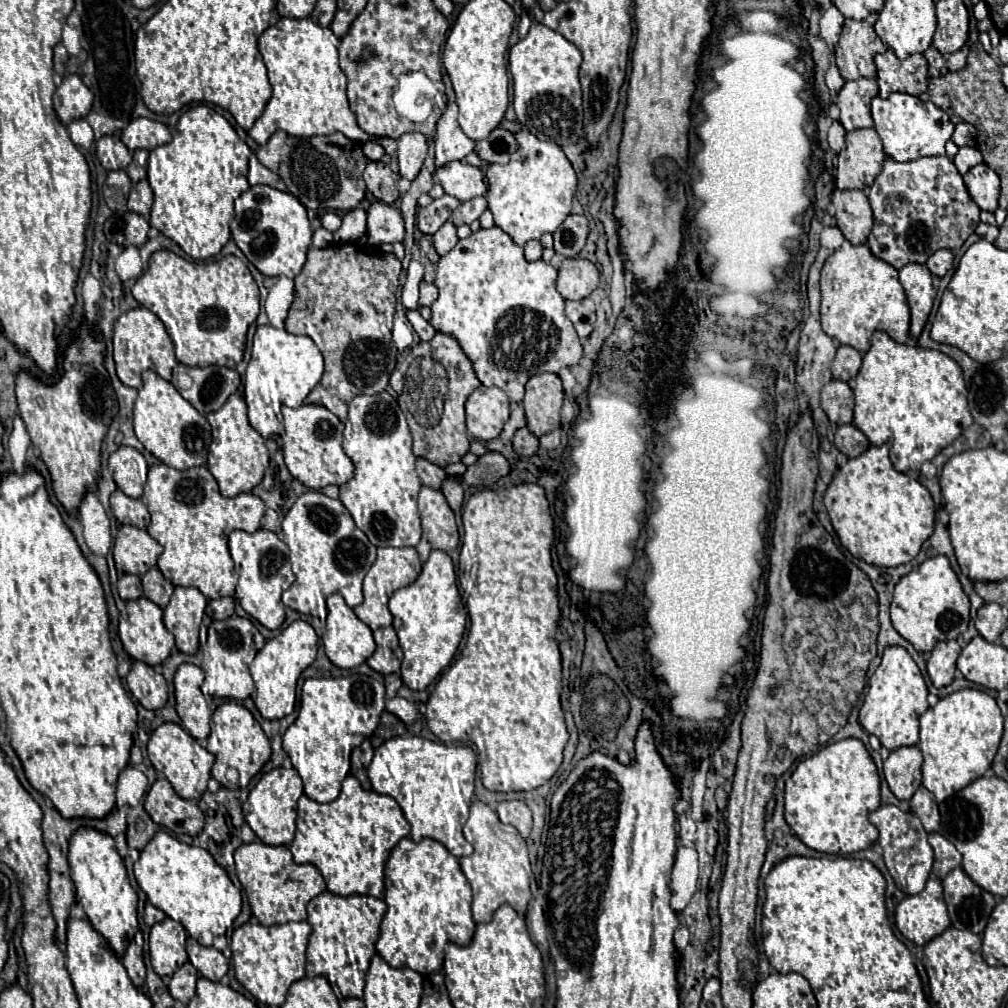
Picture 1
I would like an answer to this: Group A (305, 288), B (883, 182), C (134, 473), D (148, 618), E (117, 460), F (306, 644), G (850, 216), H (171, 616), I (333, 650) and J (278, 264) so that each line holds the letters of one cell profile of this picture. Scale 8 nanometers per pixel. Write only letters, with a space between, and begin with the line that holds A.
A
B
C E
D
F
G
H
I
J

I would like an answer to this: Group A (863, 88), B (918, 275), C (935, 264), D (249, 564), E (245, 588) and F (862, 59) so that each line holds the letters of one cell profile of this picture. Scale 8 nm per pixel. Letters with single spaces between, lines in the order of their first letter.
A
B
C
D E
F

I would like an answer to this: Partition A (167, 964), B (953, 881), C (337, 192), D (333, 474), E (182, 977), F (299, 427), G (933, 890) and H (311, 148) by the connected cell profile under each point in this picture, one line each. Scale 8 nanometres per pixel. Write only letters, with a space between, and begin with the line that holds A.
A
B
C H
D F
E
G

